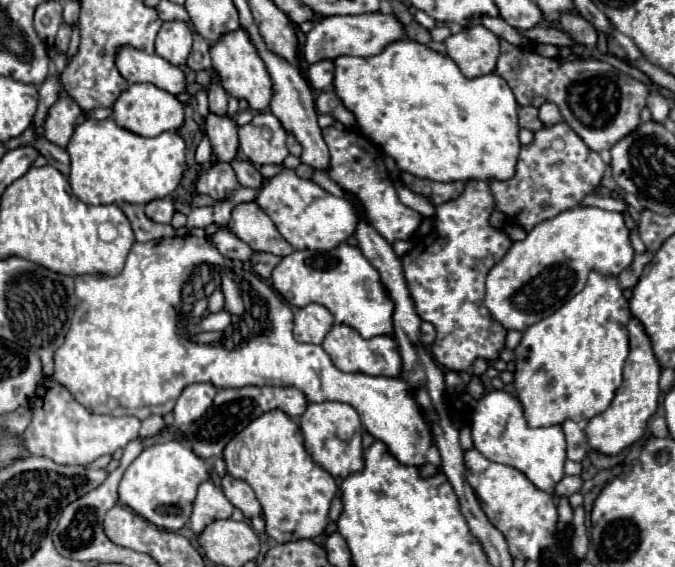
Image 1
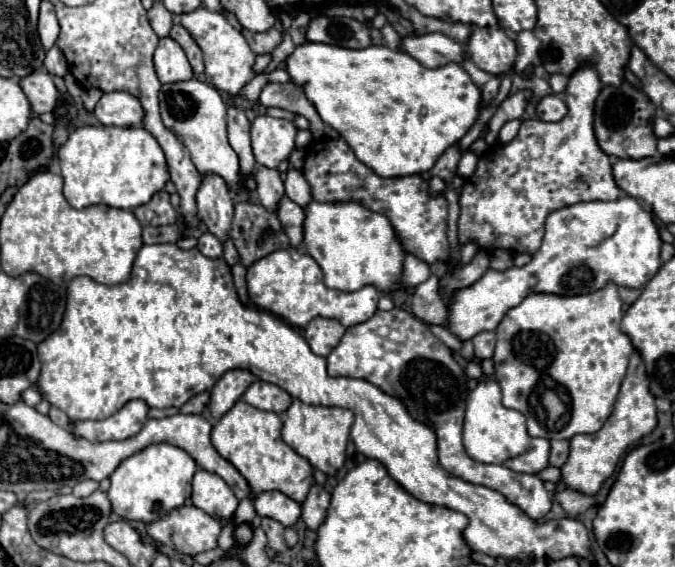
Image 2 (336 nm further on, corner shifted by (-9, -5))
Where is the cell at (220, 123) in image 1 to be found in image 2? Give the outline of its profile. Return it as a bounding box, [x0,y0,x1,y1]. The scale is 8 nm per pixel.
[255,167,285,211]

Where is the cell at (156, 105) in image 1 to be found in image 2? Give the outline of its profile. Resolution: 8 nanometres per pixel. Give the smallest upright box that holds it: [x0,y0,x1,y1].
[93,91,145,127]

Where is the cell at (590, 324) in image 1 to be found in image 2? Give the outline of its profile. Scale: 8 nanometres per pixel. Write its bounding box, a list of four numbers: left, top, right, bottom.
[495,283,633,439]

